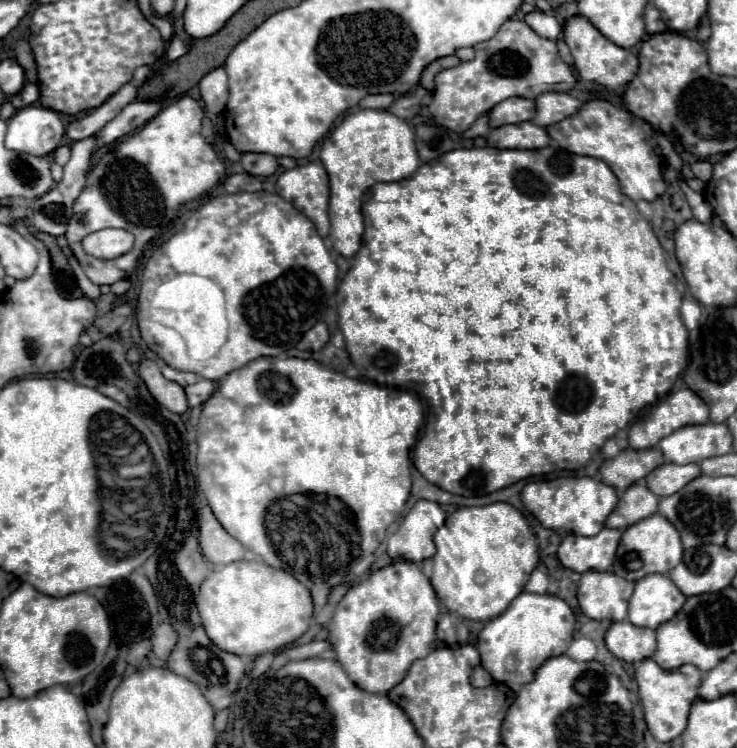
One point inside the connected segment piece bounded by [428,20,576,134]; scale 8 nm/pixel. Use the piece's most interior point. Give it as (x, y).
(515, 62)

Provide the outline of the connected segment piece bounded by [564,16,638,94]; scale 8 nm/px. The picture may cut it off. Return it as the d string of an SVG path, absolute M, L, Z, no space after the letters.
M574 16L564 24L564 42L568 44L572 56L574 56L574 66L578 70L578 76L584 80L592 80L602 84L606 90L622 94L626 84L636 76L638 72L638 58L630 52L624 50L616 44L612 44L608 38L604 38L588 20L582 16Z

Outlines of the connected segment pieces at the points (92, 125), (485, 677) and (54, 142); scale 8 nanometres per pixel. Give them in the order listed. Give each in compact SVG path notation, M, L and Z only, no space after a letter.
M130 82L126 86L122 86L112 98L108 98L102 106L90 110L88 114L76 118L74 122L70 122L66 136L70 142L74 140L84 140L86 136L94 136L98 134L104 124L108 124L112 118L116 118L120 114L120 110L130 104L136 98L136 86Z
M478 666L478 668L474 668L474 672L470 676L470 682L474 686L490 686L492 684L492 676L482 666Z
M30 104L20 108L14 118L8 120L6 148L14 152L50 154L54 152L64 136L64 122L58 112Z

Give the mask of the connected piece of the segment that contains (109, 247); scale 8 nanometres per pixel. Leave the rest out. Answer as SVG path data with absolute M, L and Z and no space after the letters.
M104 228L86 236L82 244L85 252L88 252L90 256L110 260L110 258L118 258L126 254L134 244L134 236L126 230Z

